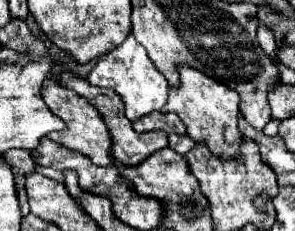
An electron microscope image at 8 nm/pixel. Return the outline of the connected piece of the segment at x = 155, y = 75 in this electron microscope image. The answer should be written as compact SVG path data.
M131 35L123 41L123 45L119 45L117 49L113 49L105 57L101 57L87 79L91 85L113 89L121 97L121 101L125 105L125 115L129 117L129 121L135 121L137 117L159 111L165 105L167 91L169 91L169 83L157 71L157 67L149 61L145 47L139 45Z

